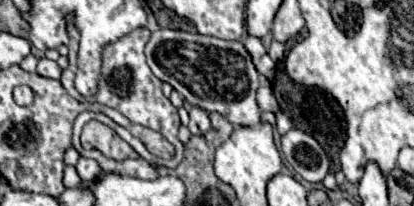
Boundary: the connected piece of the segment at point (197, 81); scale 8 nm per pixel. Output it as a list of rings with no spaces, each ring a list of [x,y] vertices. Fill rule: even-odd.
[[[158,28],[146,44],[146,60],[154,76],[170,82],[186,102],[206,112],[226,116],[234,126],[258,124],[260,108],[256,104],[256,90],[260,86],[258,72],[246,48],[236,40],[222,40],[196,32]]]

